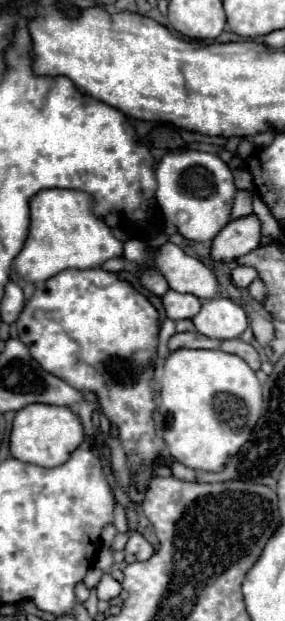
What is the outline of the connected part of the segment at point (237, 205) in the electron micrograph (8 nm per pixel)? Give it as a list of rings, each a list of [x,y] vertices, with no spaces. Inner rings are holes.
[[[238,191],[238,193],[236,193],[234,207],[232,207],[232,217],[234,217],[234,219],[246,217],[246,215],[252,213],[252,197],[254,197],[252,191]]]

